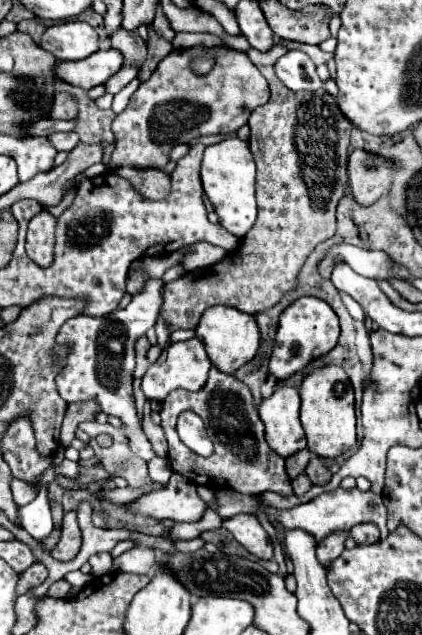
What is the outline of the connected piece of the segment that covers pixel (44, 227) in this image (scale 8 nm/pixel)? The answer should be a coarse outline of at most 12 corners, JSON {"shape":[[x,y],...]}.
{"shape":[[44,208],[28,224],[26,252],[54,262],[56,216]]}

